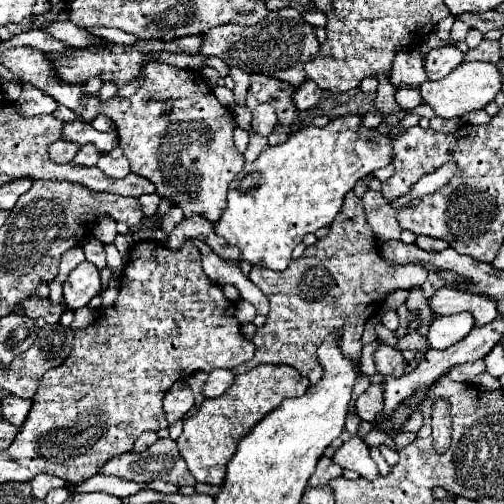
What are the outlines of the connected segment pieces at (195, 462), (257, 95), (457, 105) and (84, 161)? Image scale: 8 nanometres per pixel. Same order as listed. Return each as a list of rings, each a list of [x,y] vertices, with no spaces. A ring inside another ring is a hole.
[[[260,365],[234,377],[230,389],[210,401],[204,401],[198,411],[184,421],[184,431],[178,437],[178,449],[188,463],[190,473],[200,483],[222,485],[226,465],[236,453],[238,441],[270,411],[274,411],[286,397],[304,395],[310,387],[308,379],[298,369],[288,365]]]
[[[250,75],[250,89],[248,89],[248,107],[254,109],[260,103],[270,103],[276,109],[276,115],[280,119],[282,125],[290,127],[296,125],[296,107],[292,103],[292,93],[294,87],[290,87],[284,81],[278,81],[274,77],[266,77],[266,75]]]
[[[474,61],[474,63],[458,65],[448,77],[440,81],[426,81],[420,87],[420,93],[424,97],[424,103],[432,105],[438,117],[452,119],[452,117],[462,117],[464,113],[470,113],[470,111],[484,109],[488,103],[496,99],[500,89],[502,89],[502,73],[498,71],[498,67],[494,63]]]
[[[82,145],[82,149],[76,153],[76,157],[72,159],[76,165],[84,165],[84,167],[94,167],[98,163],[98,149],[94,145]]]

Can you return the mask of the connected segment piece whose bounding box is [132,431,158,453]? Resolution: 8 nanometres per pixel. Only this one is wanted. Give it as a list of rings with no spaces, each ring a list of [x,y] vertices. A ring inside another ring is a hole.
[[[142,433],[140,437],[138,437],[138,441],[136,441],[136,445],[134,445],[134,449],[132,451],[136,451],[136,453],[142,453],[142,451],[146,451],[154,441],[156,441],[158,437],[156,437],[156,433]]]

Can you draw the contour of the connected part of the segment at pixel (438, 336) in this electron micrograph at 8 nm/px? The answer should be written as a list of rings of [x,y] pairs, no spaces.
[[[458,313],[458,315],[448,315],[432,321],[428,329],[428,341],[432,349],[446,349],[460,339],[464,339],[474,327],[474,317],[470,313]]]

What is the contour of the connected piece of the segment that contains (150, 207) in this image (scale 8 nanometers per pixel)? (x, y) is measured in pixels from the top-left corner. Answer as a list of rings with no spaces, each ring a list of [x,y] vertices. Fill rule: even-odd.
[[[152,193],[152,195],[142,195],[142,197],[138,197],[138,201],[140,201],[140,207],[142,207],[144,215],[146,215],[146,217],[152,217],[152,215],[156,213],[156,209],[158,209],[160,197]]]

